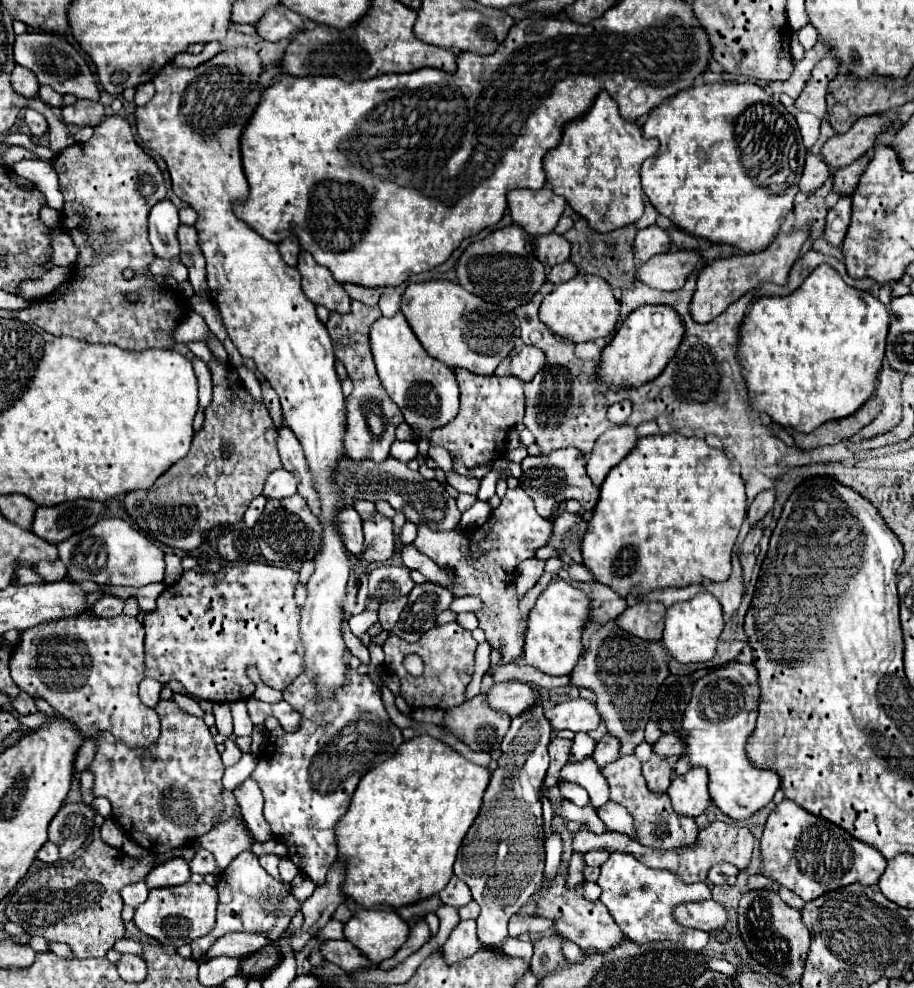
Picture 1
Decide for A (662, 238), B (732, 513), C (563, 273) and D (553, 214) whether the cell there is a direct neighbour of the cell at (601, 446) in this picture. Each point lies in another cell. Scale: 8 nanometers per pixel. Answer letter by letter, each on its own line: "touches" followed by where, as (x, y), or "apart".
A: apart
B: touches (618, 462)
C: apart
D: apart

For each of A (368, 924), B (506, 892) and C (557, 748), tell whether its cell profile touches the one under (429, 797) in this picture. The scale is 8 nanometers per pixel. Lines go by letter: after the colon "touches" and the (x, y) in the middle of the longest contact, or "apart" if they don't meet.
A: touches (379, 906)
B: touches (471, 825)
C: apart

